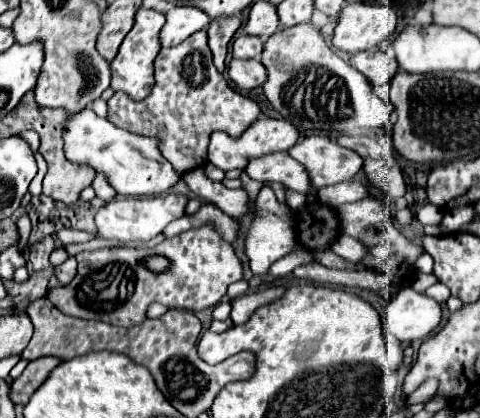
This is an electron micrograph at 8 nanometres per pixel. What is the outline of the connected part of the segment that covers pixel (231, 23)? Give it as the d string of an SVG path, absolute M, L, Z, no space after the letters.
M225 16L225 18L213 18L207 28L209 48L213 52L213 62L219 68L219 72L223 72L223 68L225 68L223 62L227 56L227 46L239 26L241 26L239 16Z

